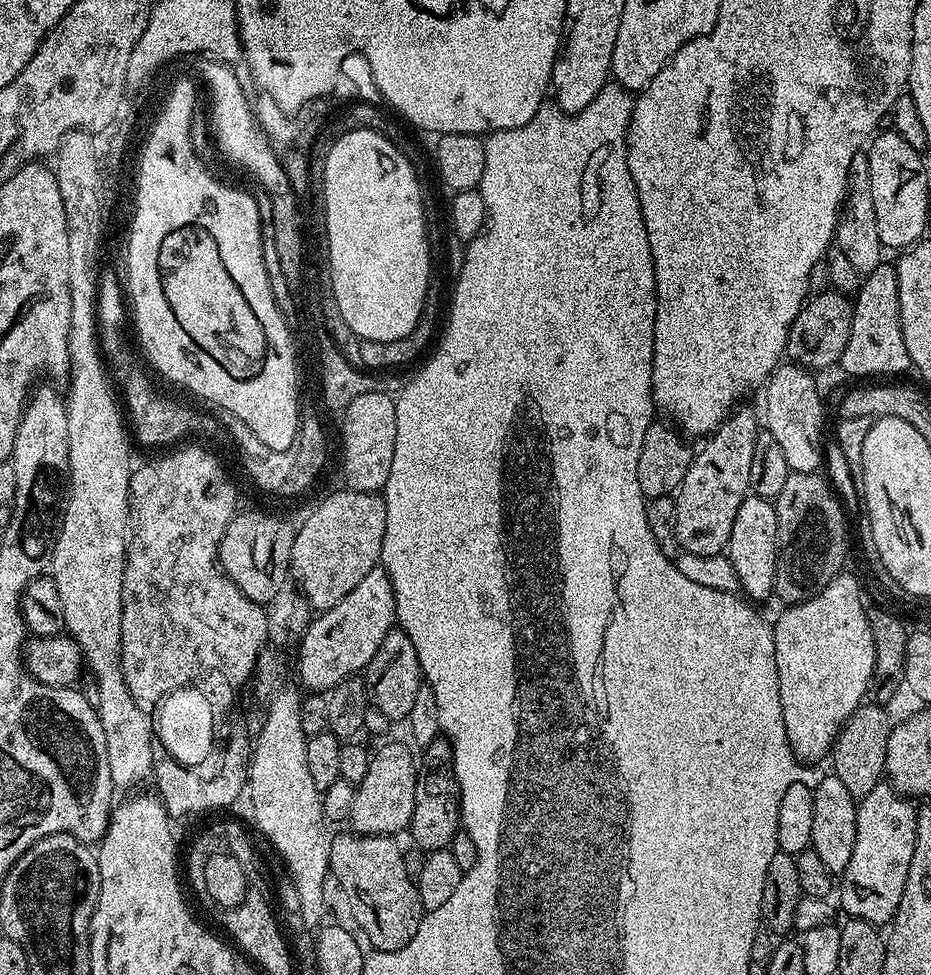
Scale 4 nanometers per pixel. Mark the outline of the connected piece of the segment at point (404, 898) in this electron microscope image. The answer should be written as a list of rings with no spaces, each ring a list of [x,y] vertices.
[[[352,830],[340,832],[331,837],[330,846],[330,876],[333,881],[340,883],[348,904],[352,907],[352,916],[356,919],[355,927],[362,933],[363,939],[372,943],[371,947],[378,952],[397,952],[418,934],[418,926],[424,918],[424,907],[416,889],[416,881],[411,880],[406,874],[403,854],[405,849],[395,844],[396,840],[391,835],[367,836],[357,835]]]

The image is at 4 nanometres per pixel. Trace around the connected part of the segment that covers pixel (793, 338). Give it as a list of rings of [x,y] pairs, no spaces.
[[[829,290],[815,293],[801,308],[798,318],[790,326],[788,335],[788,347],[786,356],[791,363],[798,364],[802,368],[817,370],[816,368],[836,368],[839,365],[842,354],[846,350],[846,342],[850,342],[850,326],[852,325],[853,301],[843,292]]]

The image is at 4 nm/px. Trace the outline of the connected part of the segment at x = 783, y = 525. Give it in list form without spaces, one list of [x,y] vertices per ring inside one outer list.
[[[789,471],[786,483],[782,486],[782,494],[778,494],[775,498],[776,505],[776,587],[774,589],[775,599],[781,600],[781,605],[791,606],[793,604],[801,604],[810,598],[814,598],[822,591],[825,586],[845,571],[844,559],[848,556],[848,520],[844,517],[844,508],[840,505],[840,500],[836,497],[836,492],[820,477],[819,471],[814,472],[794,472]]]

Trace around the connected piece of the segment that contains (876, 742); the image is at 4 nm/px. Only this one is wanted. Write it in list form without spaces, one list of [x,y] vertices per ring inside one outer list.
[[[865,702],[856,709],[840,733],[836,735],[836,741],[832,744],[830,761],[832,760],[831,771],[838,778],[842,778],[846,790],[857,798],[870,794],[874,786],[878,786],[885,779],[886,773],[886,742],[890,742],[893,721],[888,721],[888,716],[883,707],[871,702]]]

